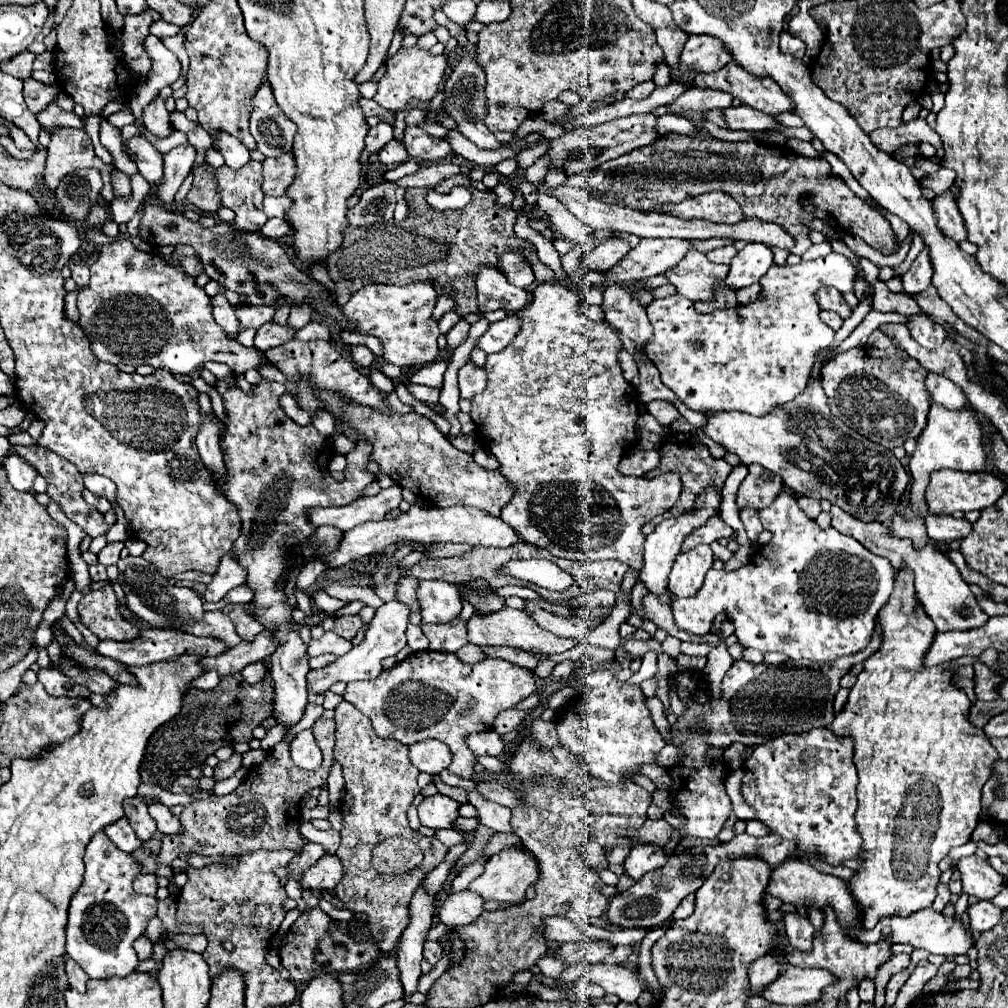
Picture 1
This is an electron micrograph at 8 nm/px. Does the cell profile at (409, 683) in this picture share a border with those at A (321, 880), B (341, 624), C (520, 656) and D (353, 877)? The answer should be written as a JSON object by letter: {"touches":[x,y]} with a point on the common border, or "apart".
{"A":"apart","B":"apart","C":{"touches":[511,662]},"D":{"touches":[372,724]}}

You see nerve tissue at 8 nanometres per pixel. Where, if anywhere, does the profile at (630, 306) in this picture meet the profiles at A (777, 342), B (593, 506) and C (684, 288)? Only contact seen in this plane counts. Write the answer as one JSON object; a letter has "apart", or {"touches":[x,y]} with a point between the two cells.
{"A":{"touches":[650,326]},"B":{"touches":[610,325]},"C":"apart"}

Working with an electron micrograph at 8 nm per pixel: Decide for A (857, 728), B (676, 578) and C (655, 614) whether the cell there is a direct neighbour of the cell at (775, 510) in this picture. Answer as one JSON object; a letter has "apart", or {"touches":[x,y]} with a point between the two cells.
{"A":{"touches":[887,600]},"B":{"touches":[698,589]},"C":{"touches":[678,626]}}

